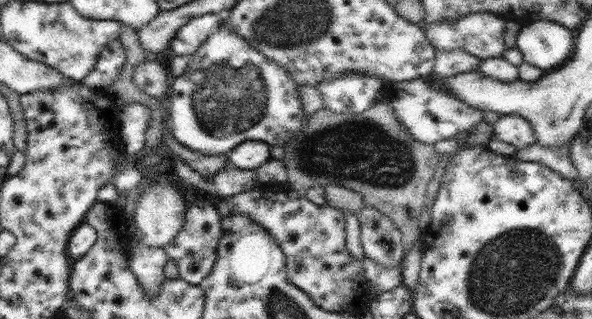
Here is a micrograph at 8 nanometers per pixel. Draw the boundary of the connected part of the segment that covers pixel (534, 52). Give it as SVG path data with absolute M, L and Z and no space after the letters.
M533 20L520 28L515 48L522 52L524 62L552 71L566 63L574 51L575 36L575 31L559 23Z

